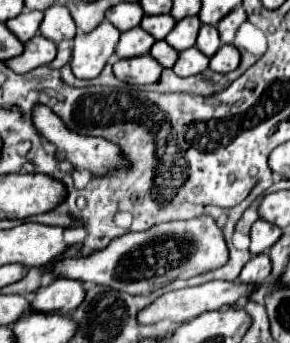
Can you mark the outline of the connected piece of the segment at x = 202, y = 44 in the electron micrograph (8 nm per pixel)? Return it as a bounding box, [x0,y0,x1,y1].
[196,25,220,57]

